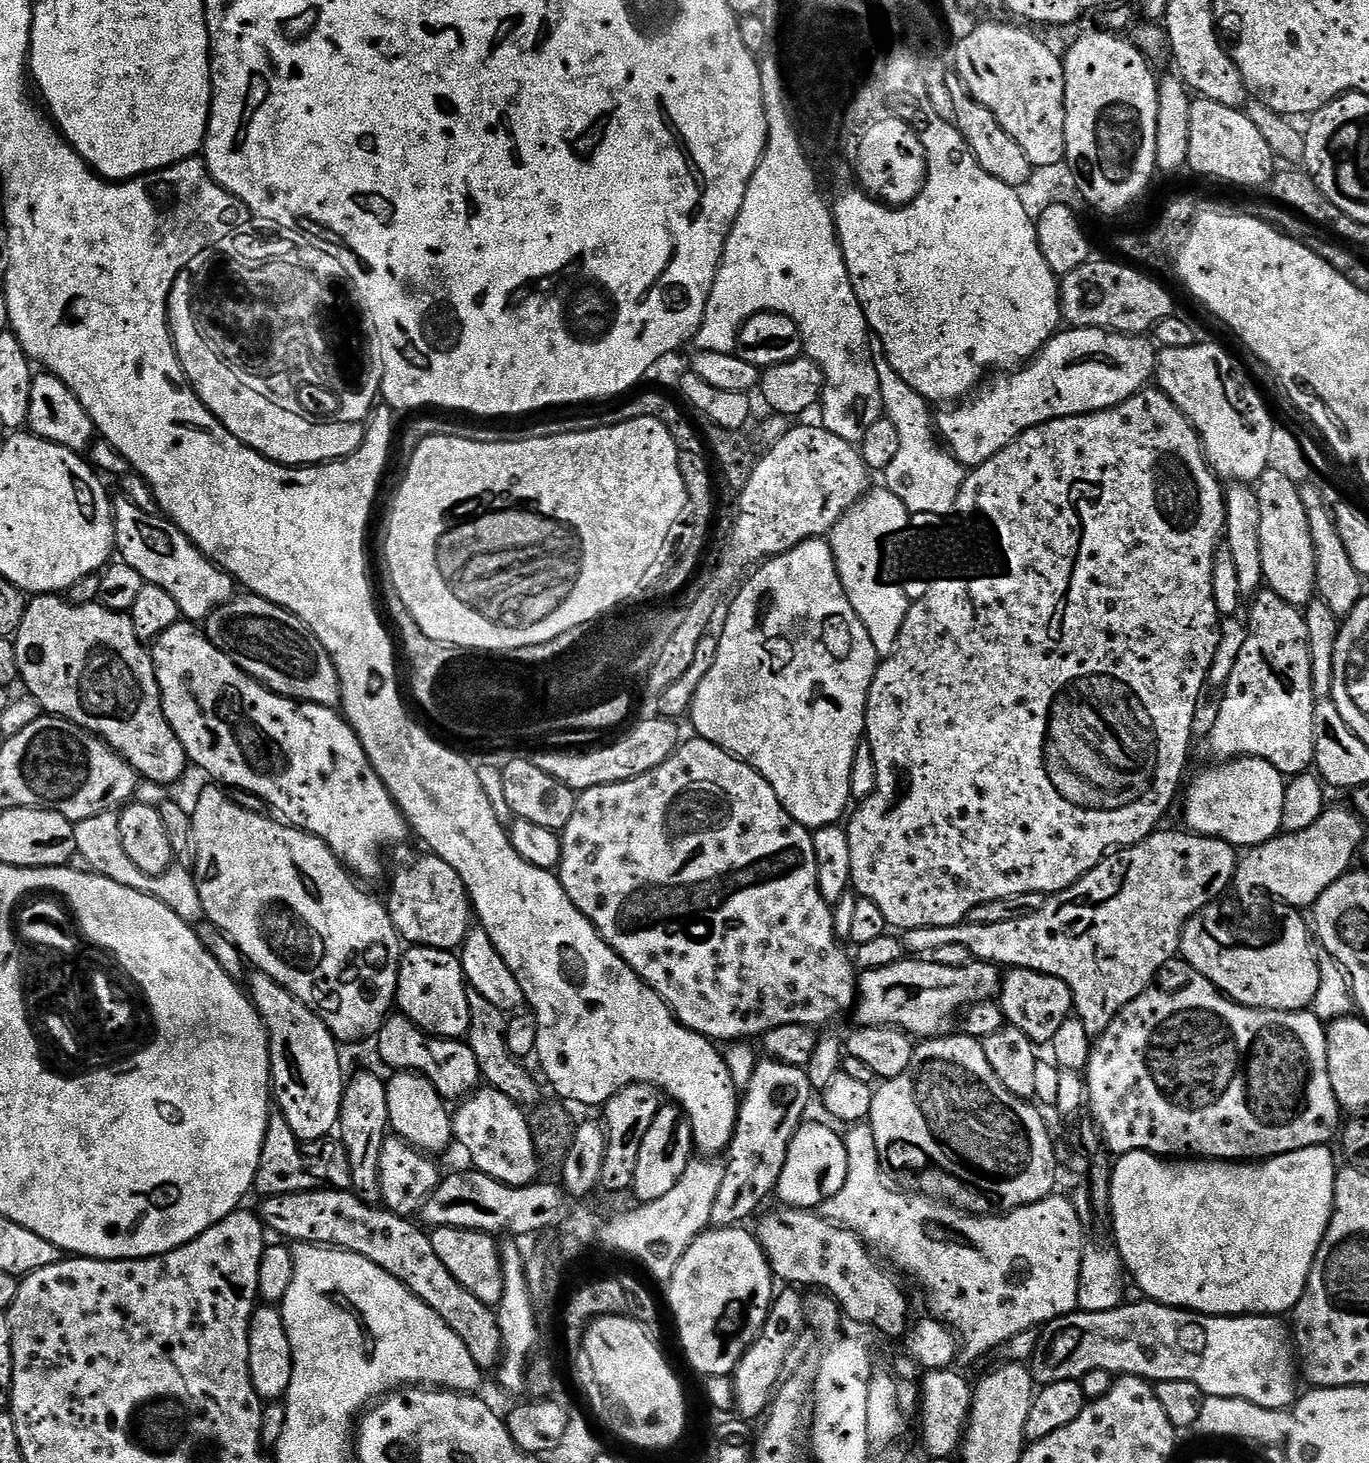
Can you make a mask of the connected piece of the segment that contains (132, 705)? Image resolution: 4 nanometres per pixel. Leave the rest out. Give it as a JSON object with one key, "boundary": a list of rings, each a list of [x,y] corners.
{"boundary":[[[40,594],[35,598],[29,599],[26,618],[22,622],[19,632],[14,637],[16,646],[16,661],[20,666],[19,679],[24,680],[27,695],[34,697],[39,702],[41,709],[45,713],[54,716],[63,716],[65,720],[72,720],[78,726],[82,726],[87,732],[93,732],[101,740],[105,740],[109,746],[119,752],[137,773],[145,781],[152,781],[155,784],[165,786],[175,786],[184,776],[184,771],[190,768],[188,752],[184,748],[184,743],[176,737],[176,732],[172,728],[171,722],[164,713],[164,702],[160,697],[160,687],[156,677],[156,667],[152,661],[152,653],[146,647],[145,641],[140,639],[136,633],[136,626],[132,621],[131,615],[127,612],[115,612],[112,608],[107,608],[105,604],[99,602],[95,604],[74,604],[71,600],[60,594]]]}

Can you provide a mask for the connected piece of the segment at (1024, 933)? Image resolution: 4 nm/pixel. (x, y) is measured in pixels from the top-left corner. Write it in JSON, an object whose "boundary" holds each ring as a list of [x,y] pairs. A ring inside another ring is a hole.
{"boundary":[[[1157,830],[1151,836],[1146,837],[1142,843],[1136,844],[1132,848],[1117,851],[1115,854],[1109,856],[1107,860],[1101,862],[1094,870],[1090,870],[1090,874],[1086,874],[1074,886],[1070,886],[1065,892],[1055,893],[1051,899],[1044,903],[1042,910],[1038,910],[1034,914],[1023,916],[1017,920],[990,922],[989,924],[970,924],[965,922],[955,924],[954,926],[922,926],[918,930],[910,930],[909,932],[903,933],[903,947],[909,953],[924,958],[934,950],[940,949],[941,946],[966,946],[966,950],[972,952],[973,961],[982,964],[995,964],[1004,970],[1025,968],[1026,970],[1034,970],[1035,972],[1041,972],[1047,976],[1058,978],[1062,982],[1066,982],[1066,986],[1070,986],[1075,1011],[1082,1017],[1089,1036],[1099,1038],[1107,1031],[1110,1022],[1114,1022],[1114,1018],[1119,1012],[1130,1002],[1134,1002],[1134,998],[1138,998],[1150,987],[1166,961],[1173,959],[1179,953],[1180,939],[1184,936],[1184,927],[1188,925],[1189,920],[1193,916],[1203,912],[1209,904],[1219,901],[1221,899],[1219,896],[1227,888],[1231,889],[1233,887],[1236,878],[1238,852],[1233,845],[1227,844],[1225,840],[1214,840],[1211,836],[1201,836],[1191,830],[1183,830],[1184,832],[1164,831]]]}

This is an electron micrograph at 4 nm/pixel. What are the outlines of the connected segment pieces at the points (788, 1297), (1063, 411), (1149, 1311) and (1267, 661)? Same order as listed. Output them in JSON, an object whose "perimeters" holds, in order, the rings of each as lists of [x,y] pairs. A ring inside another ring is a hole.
{"perimeters":[[[[784,1290],[772,1301],[772,1308],[764,1323],[760,1336],[748,1347],[748,1353],[740,1359],[734,1373],[735,1403],[734,1408],[743,1419],[756,1422],[760,1415],[763,1417],[769,1411],[774,1400],[774,1393],[784,1372],[784,1351],[796,1340],[796,1335],[806,1328],[806,1304],[800,1301],[799,1291]],[[740,1411],[740,1412],[738,1412]],[[764,1412],[764,1413],[763,1413]]],[[[1073,328],[1061,330],[1045,344],[1044,349],[1036,356],[1032,357],[1027,364],[1011,374],[996,374],[983,385],[984,392],[976,390],[971,393],[963,402],[957,403],[952,413],[939,413],[938,432],[942,437],[943,443],[947,445],[951,453],[959,463],[968,470],[978,467],[979,464],[985,464],[990,458],[994,458],[1004,448],[1009,448],[1017,438],[1026,430],[1030,430],[1039,424],[1045,424],[1051,420],[1061,420],[1067,416],[1089,416],[1091,412],[1104,412],[1108,408],[1117,408],[1122,402],[1126,402],[1131,396],[1137,396],[1139,392],[1144,391],[1153,383],[1156,375],[1156,365],[1158,363],[1158,348],[1151,339],[1144,336],[1126,336],[1122,332],[1108,332],[1105,328]]],[[[1141,1299],[1141,1304],[1129,1304],[1124,1302],[1119,1307],[1110,1310],[1102,1310],[1101,1313],[1090,1313],[1077,1310],[1069,1316],[1060,1316],[1057,1320],[1050,1320],[1043,1327],[1040,1345],[1030,1361],[1032,1379],[1037,1385],[1043,1386],[1054,1382],[1066,1382],[1067,1380],[1083,1381],[1090,1370],[1106,1370],[1121,1376],[1140,1376],[1149,1382],[1161,1380],[1177,1380],[1178,1382],[1194,1382],[1204,1391],[1205,1397],[1218,1400],[1249,1400],[1254,1406],[1263,1408],[1275,1408],[1277,1410],[1288,1410],[1295,1405],[1298,1399],[1296,1392],[1296,1372],[1298,1376],[1298,1352],[1294,1347],[1294,1336],[1278,1316],[1203,1316],[1201,1312],[1190,1312],[1187,1308],[1171,1308],[1169,1304],[1158,1304],[1155,1300]]],[[[1267,590],[1258,592],[1251,601],[1251,604],[1252,613],[1246,616],[1248,637],[1238,654],[1238,658],[1234,662],[1234,670],[1230,674],[1228,683],[1223,685],[1222,692],[1224,692],[1224,697],[1220,700],[1220,709],[1216,712],[1216,721],[1213,722],[1212,729],[1208,732],[1208,748],[1217,756],[1215,759],[1220,762],[1241,758],[1265,760],[1266,762],[1270,762],[1270,766],[1277,768],[1285,778],[1301,776],[1301,774],[1309,771],[1316,763],[1316,706],[1318,703],[1316,691],[1312,685],[1312,659],[1310,658],[1310,642],[1308,641],[1304,613],[1290,602],[1286,602],[1286,598],[1280,598],[1278,594]]]]}

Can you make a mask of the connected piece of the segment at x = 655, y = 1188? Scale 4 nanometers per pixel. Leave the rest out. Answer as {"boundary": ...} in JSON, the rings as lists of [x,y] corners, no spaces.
{"boundary":[[[668,1102],[661,1107],[660,1113],[654,1118],[650,1131],[642,1142],[642,1151],[638,1154],[638,1170],[634,1170],[634,1182],[631,1191],[636,1192],[637,1201],[649,1204],[665,1194],[670,1194],[674,1186],[686,1174],[686,1166],[694,1158],[694,1137],[692,1122],[684,1109],[675,1103]]]}

